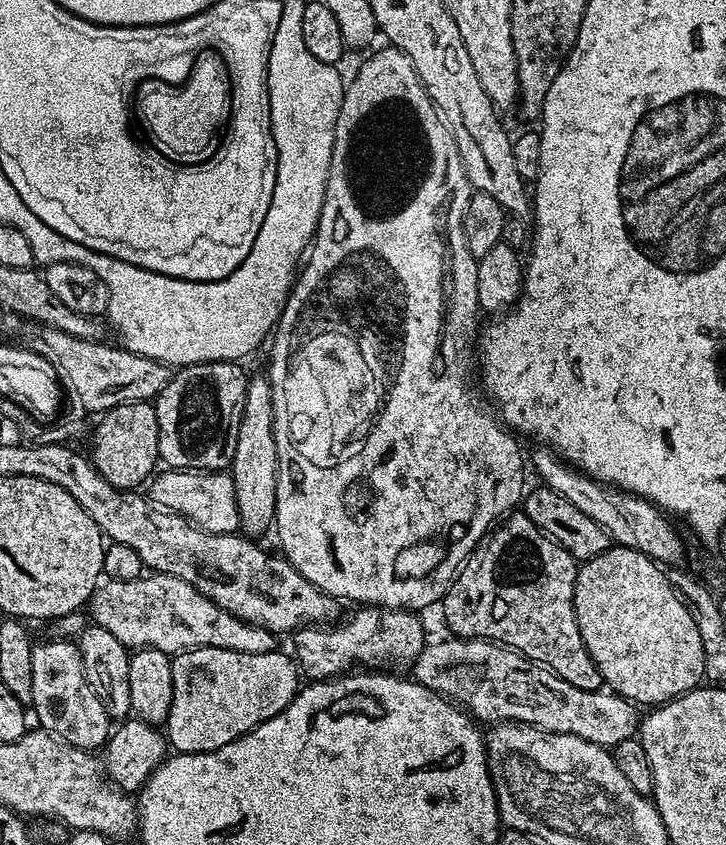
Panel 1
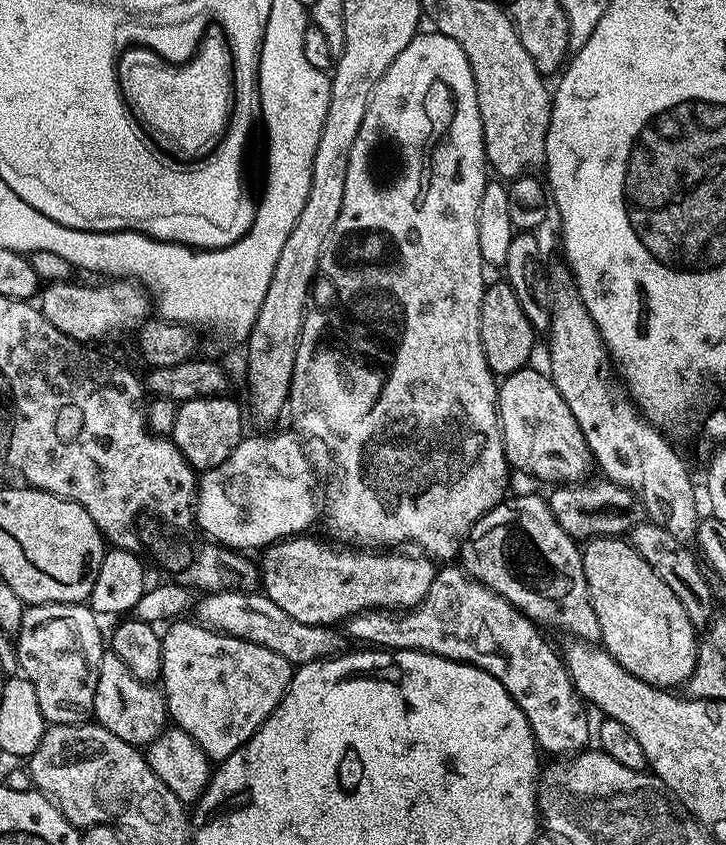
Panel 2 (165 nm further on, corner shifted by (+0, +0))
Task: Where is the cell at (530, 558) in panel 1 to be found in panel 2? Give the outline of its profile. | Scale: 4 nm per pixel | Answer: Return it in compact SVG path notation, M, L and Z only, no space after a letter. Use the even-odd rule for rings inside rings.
M543 495L516 496L513 500L505 498L494 505L472 527L470 535L465 539L458 553L458 560L469 576L479 584L485 584L502 598L506 598L520 613L529 616L538 626L569 632L567 634L569 637L578 640L599 641L598 614L594 614L594 606L590 602L590 594L586 586L586 570L581 545L572 540L570 534L562 530L562 526L558 526L558 518L554 518Z

